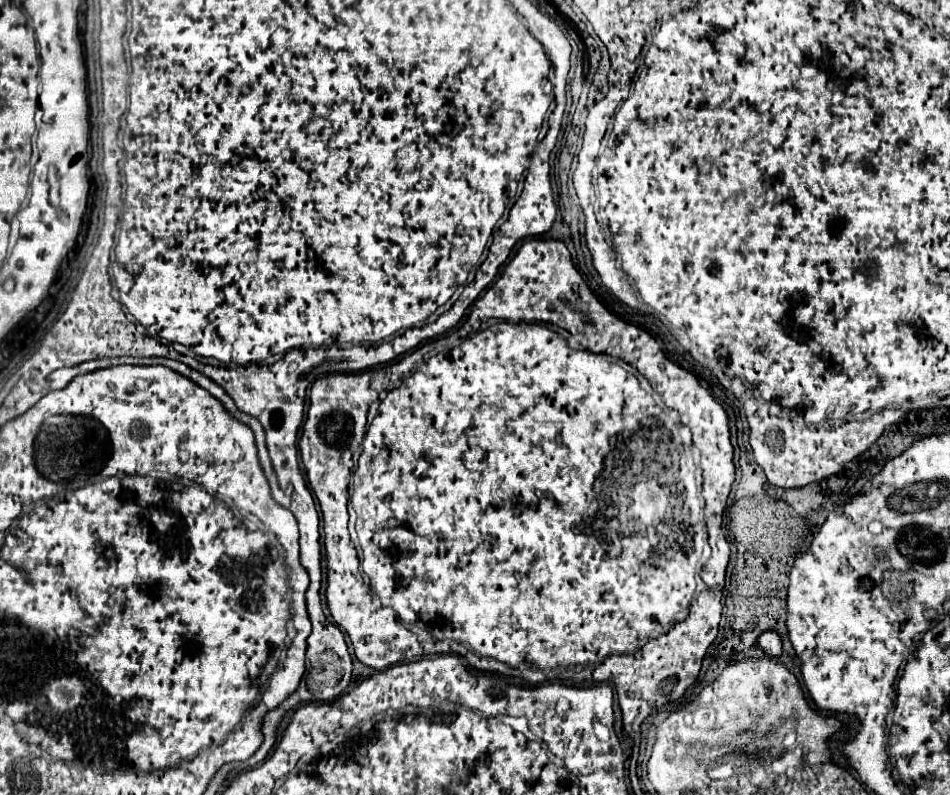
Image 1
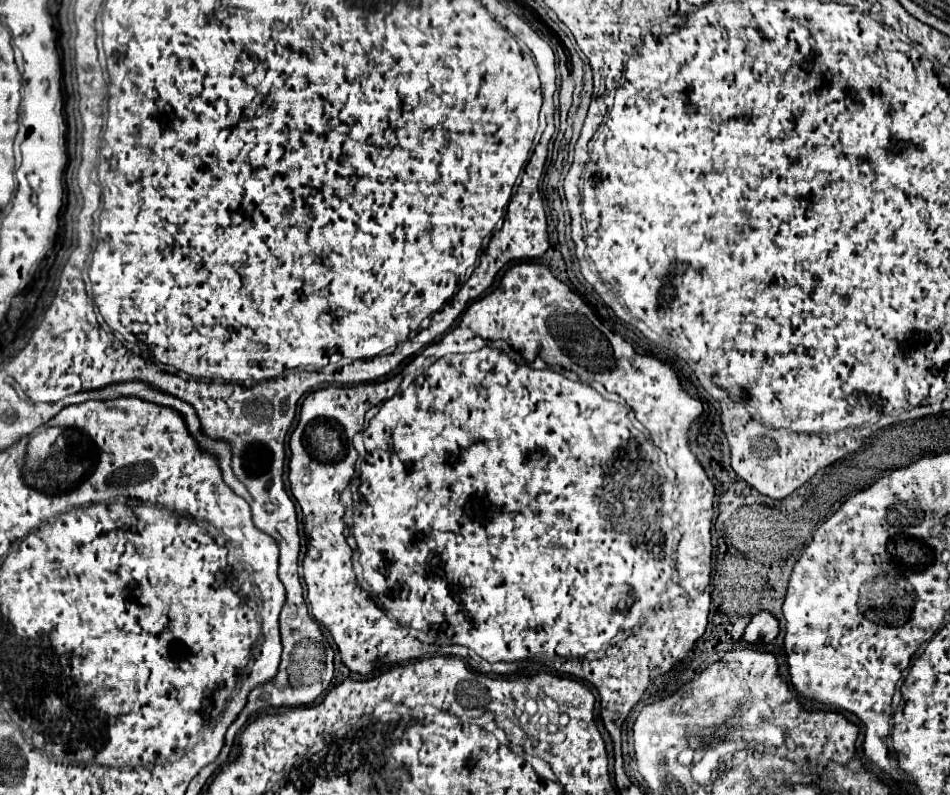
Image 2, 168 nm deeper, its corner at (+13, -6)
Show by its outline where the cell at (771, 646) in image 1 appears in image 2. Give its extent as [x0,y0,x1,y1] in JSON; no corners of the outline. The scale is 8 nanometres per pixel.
[743,611,779,643]

